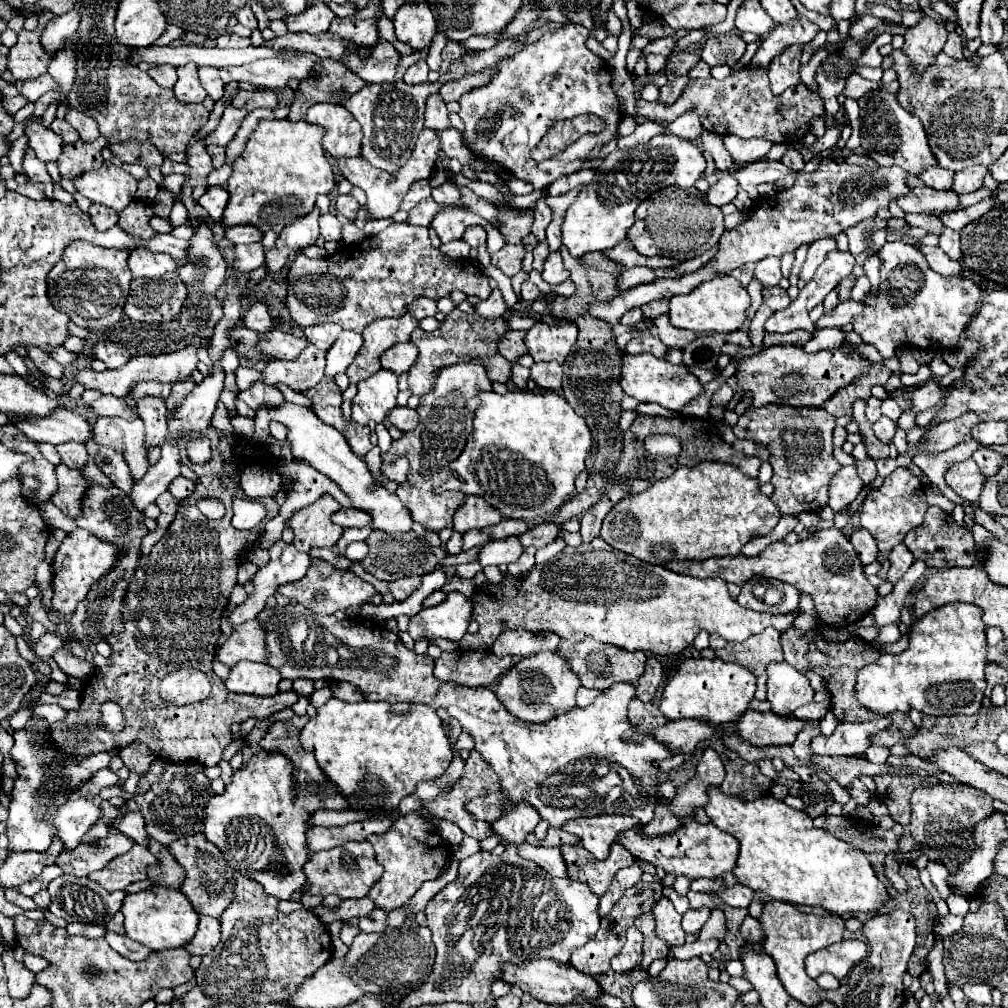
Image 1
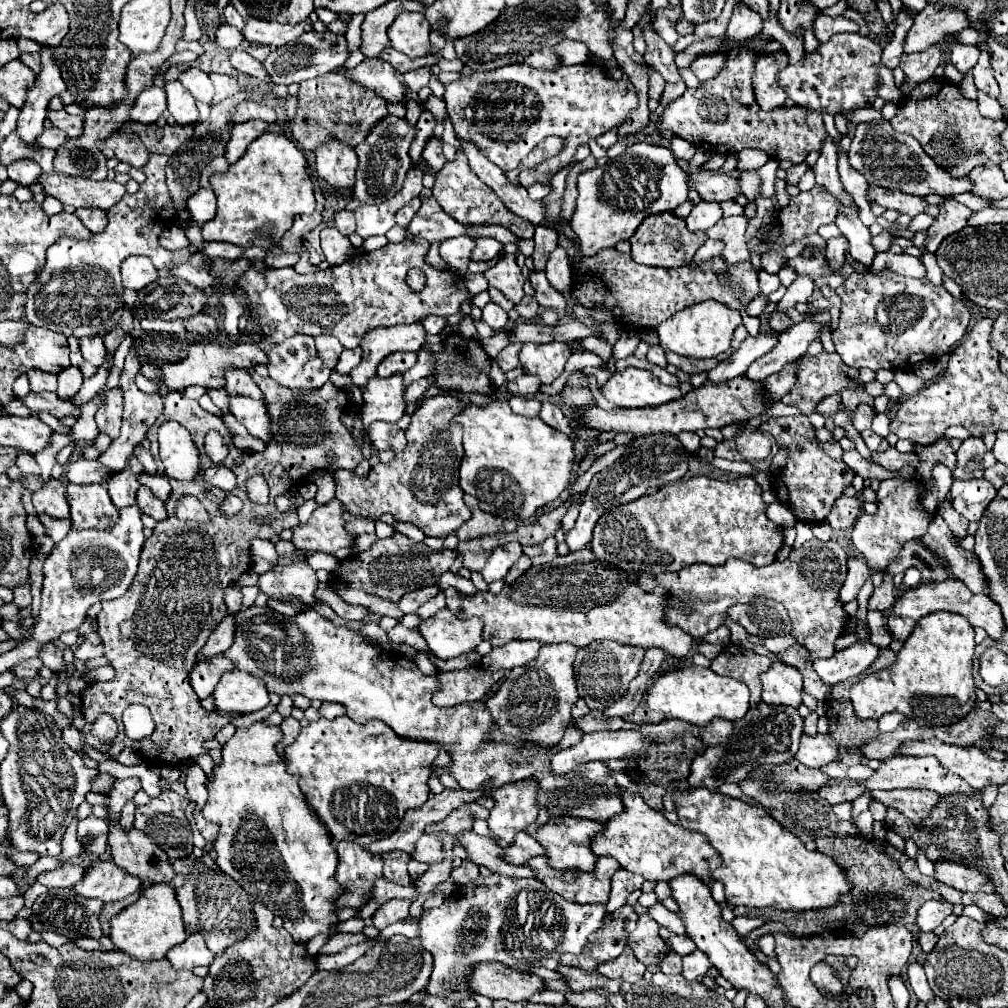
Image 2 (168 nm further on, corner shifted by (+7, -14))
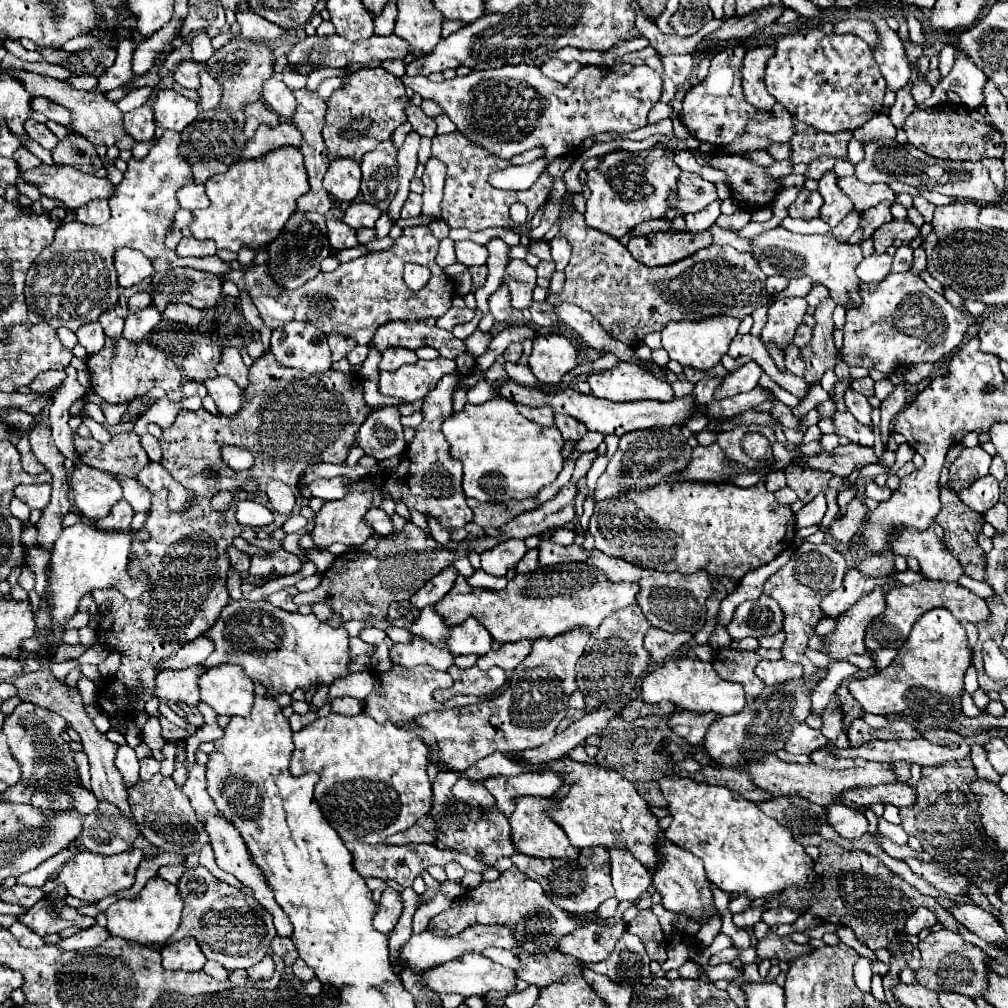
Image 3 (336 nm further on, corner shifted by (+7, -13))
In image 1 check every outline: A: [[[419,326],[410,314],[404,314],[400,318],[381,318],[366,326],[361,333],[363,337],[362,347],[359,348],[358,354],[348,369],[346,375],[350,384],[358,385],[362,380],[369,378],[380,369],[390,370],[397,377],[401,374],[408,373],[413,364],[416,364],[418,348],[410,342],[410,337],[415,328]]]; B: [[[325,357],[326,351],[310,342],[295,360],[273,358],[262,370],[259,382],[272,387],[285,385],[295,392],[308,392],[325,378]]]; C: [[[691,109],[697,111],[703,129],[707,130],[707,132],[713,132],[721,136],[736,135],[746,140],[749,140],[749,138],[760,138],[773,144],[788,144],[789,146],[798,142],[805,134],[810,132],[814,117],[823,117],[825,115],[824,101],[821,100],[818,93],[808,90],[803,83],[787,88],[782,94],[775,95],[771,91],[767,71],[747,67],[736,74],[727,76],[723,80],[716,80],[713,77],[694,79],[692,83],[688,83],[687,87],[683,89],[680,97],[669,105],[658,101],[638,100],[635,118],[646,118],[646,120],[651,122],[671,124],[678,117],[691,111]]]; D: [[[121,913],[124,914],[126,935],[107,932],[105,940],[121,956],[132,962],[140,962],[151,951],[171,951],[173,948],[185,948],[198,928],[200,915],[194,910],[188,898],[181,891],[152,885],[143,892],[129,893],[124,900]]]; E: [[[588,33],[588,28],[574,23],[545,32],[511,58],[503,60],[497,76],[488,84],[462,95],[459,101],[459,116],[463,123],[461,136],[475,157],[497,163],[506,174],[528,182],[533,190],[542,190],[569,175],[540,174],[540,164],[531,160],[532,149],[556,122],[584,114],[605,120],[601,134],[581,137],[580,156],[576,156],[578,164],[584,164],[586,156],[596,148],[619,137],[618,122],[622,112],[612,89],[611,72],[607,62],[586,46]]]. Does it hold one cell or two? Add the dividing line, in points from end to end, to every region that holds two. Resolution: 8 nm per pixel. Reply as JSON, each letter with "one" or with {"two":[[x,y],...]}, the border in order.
{"A":{"two":[[409,341],[392,345],[380,357],[381,368]]},"B":"one","C":"one","D":{"two":[[126,935],[146,945],[151,950]]},"E":"one"}

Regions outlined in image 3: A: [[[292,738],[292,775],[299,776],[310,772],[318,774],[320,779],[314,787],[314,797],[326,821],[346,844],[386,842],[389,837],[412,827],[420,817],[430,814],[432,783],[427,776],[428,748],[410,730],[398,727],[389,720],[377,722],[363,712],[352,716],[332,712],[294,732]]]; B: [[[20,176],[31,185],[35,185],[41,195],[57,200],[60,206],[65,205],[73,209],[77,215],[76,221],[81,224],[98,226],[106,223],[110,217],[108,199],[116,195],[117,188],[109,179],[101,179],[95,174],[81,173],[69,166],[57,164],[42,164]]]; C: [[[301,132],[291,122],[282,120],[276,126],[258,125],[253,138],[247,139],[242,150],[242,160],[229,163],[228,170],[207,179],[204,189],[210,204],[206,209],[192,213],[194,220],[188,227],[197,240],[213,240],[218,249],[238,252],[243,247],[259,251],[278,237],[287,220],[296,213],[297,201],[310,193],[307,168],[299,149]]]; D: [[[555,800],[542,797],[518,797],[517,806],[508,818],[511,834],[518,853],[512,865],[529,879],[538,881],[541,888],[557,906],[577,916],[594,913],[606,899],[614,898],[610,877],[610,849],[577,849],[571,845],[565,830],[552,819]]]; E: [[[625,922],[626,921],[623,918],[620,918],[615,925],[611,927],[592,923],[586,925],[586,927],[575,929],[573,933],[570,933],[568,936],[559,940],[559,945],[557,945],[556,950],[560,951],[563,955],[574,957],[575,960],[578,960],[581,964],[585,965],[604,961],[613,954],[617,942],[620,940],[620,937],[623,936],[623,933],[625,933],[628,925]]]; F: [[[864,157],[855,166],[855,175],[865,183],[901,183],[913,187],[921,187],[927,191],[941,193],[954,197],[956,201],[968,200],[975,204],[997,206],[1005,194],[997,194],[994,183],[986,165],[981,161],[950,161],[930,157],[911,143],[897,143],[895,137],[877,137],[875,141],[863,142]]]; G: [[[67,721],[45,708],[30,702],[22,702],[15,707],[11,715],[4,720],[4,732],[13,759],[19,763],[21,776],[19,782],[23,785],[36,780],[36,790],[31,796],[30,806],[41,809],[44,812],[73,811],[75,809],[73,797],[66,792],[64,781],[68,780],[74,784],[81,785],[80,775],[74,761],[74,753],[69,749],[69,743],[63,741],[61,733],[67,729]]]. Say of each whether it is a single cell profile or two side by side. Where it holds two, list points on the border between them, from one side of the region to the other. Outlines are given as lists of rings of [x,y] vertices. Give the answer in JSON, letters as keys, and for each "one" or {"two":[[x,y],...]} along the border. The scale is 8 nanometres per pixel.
{"A":"one","B":{"two":[[107,200],[89,200],[74,210]]},"C":{"two":[[298,148],[293,144],[285,144],[277,146],[255,158],[242,160]]},"D":{"two":[[580,849],[574,860],[540,858],[518,852]]},"E":"one","F":"one","G":"one"}

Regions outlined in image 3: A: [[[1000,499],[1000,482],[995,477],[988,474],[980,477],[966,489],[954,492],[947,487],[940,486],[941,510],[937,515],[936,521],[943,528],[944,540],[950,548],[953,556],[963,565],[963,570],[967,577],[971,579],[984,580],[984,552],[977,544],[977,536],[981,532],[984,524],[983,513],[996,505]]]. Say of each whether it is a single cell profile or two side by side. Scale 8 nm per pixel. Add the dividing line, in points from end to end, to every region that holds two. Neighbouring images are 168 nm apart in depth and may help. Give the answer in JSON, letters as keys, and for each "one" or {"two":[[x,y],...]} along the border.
{"A":{"two":[[958,492],[958,498],[966,506],[981,514]]}}

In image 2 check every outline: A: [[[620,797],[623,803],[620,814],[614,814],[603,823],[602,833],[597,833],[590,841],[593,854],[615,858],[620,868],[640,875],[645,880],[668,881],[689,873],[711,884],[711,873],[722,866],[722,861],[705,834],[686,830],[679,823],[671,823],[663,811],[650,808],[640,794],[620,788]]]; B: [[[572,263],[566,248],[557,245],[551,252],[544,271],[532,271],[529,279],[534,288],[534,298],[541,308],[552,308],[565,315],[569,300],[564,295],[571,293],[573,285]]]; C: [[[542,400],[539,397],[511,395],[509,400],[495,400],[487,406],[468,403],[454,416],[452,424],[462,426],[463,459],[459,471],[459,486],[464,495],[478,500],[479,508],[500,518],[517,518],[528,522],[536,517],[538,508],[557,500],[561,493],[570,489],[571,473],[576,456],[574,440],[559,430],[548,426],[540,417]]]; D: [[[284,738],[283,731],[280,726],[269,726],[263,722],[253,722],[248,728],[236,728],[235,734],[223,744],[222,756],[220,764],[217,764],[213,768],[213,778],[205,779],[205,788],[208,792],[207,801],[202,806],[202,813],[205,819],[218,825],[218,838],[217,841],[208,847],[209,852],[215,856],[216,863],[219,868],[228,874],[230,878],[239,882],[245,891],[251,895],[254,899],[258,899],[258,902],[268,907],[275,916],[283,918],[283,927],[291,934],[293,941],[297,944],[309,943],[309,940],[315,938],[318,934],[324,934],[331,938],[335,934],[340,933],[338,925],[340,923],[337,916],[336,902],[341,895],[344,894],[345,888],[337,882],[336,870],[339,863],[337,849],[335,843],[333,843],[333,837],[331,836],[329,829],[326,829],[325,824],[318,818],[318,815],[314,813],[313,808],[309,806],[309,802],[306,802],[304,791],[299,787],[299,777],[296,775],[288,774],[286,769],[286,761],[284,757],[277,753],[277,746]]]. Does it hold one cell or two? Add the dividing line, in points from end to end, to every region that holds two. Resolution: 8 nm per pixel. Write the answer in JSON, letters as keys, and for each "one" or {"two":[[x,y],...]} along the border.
{"A":"one","B":{"two":[[544,270],[548,282],[563,295]]},"C":{"two":[[508,400],[509,406],[514,412],[526,417],[537,417]]},"D":"one"}

